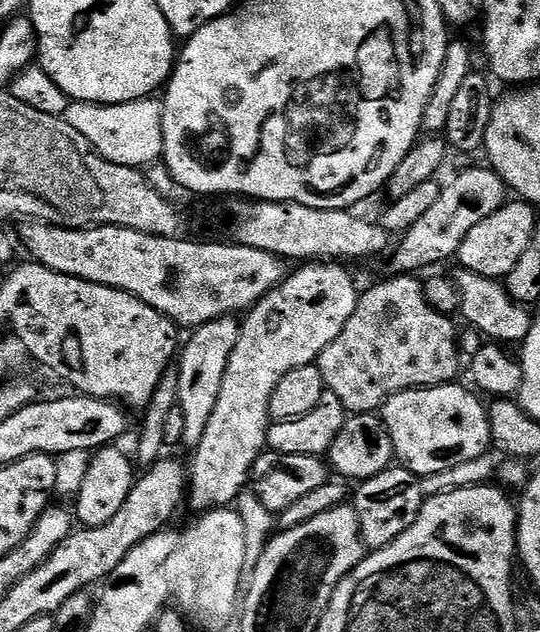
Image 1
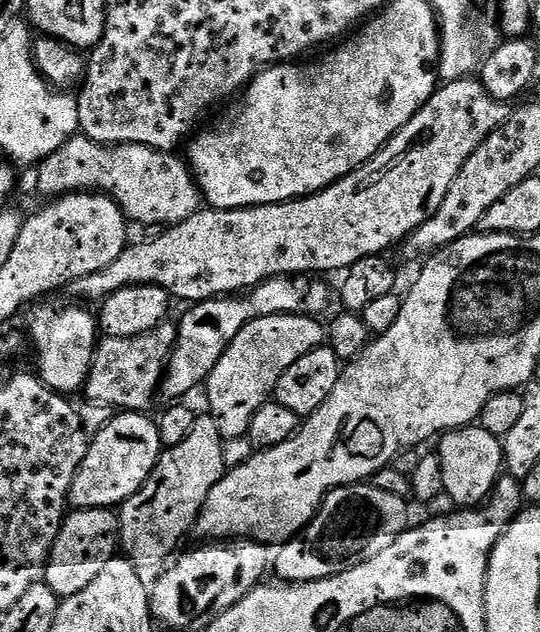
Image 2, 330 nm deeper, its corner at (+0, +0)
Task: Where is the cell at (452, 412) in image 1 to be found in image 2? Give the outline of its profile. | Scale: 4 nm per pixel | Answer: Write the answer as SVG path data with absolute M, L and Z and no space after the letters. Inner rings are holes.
M479 426L454 428L439 437L438 455L442 462L444 492L454 498L457 509L467 510L483 505L492 495L492 487L505 467L504 446L501 437L490 434Z

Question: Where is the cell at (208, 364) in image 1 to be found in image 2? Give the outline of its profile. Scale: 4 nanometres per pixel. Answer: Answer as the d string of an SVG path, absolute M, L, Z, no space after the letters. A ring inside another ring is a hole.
M210 414L197 415L185 440L173 448L164 448L150 478L142 482L140 489L125 504L119 505L118 544L123 555L137 568L159 569L177 551L180 539L193 531L210 490L214 490L225 474L224 447L226 441L218 430L218 422L214 422Z

